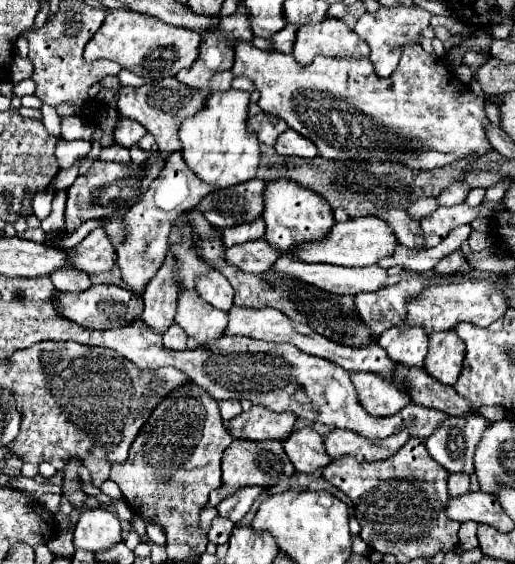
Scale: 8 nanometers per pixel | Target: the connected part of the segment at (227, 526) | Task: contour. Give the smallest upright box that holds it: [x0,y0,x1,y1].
[207,517,233,545]

